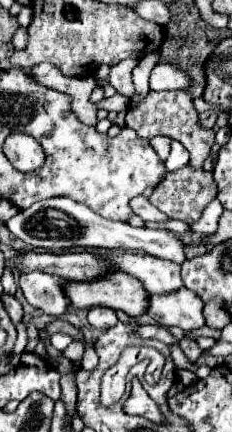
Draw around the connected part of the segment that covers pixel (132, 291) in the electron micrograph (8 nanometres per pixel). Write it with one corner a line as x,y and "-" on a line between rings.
123,271
109,273
89,283
67,283
65,295
75,307
105,305
111,309
121,309
131,317
143,315
149,301
145,287

